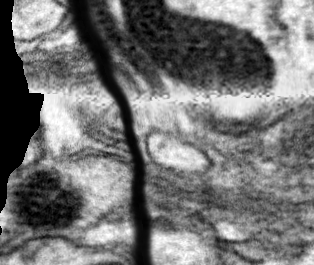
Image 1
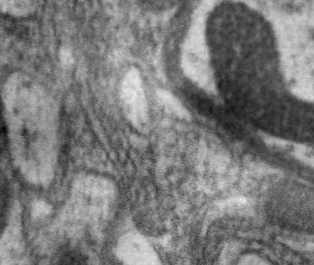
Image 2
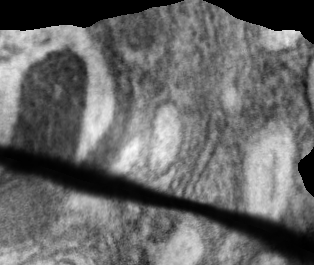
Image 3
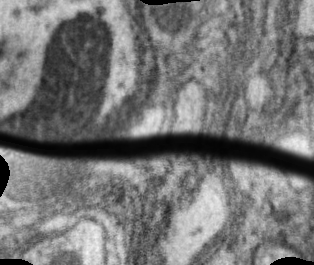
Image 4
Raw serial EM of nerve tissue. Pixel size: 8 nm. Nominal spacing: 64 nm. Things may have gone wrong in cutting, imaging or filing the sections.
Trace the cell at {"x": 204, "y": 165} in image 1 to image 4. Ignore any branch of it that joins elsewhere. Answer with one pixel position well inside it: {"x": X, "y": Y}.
{"x": 190, "y": 116}

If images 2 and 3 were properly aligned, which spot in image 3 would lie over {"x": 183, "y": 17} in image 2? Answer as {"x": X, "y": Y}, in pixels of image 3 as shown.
{"x": 109, "y": 57}

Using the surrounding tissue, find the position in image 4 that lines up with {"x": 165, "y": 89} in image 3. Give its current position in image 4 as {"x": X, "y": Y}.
{"x": 189, "y": 69}

